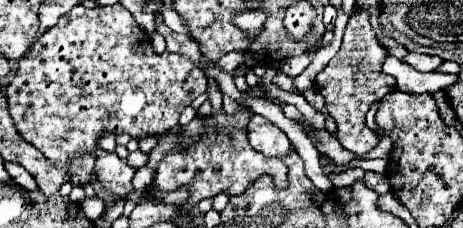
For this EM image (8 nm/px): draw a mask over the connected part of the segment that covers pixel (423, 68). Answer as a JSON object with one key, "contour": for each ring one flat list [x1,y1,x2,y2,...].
{"contour":[[406,54,402,60,420,72,434,72,442,64,438,56,428,56,428,54]]}

